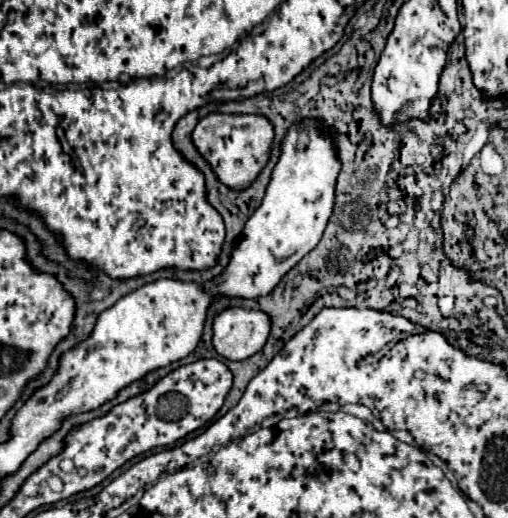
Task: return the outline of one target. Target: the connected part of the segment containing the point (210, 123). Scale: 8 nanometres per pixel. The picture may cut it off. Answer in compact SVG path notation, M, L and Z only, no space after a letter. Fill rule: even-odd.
M209 114L195 126L193 142L199 148L199 152L207 158L207 162L211 164L211 168L219 176L219 180L225 182L225 186L233 186L235 190L243 190L259 176L261 168L269 160L269 150L271 150L271 142L273 142L273 126L265 116L255 116L255 114L247 114L247 116Z

